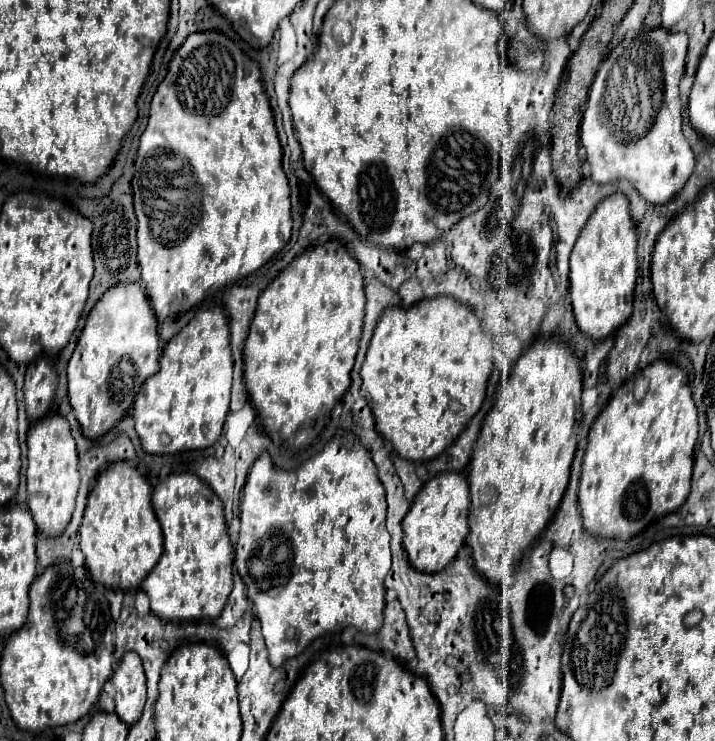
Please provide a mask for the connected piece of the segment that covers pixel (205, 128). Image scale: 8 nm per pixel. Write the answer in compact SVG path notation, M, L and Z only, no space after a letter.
M202 31L192 33L186 37L186 41L178 47L174 53L166 79L158 85L152 101L150 101L150 117L148 127L144 129L140 137L138 157L136 157L136 173L132 179L132 191L134 191L134 209L138 217L138 263L142 269L142 281L146 285L148 297L152 301L152 307L160 319L172 317L176 313L184 313L192 309L196 303L200 303L206 295L212 291L246 277L260 269L276 251L280 251L292 231L292 217L290 217L290 189L288 179L282 171L282 147L278 141L278 133L274 127L272 109L268 103L268 95L264 95L264 87L260 81L260 69L256 63L246 61L242 51L226 39L218 31Z

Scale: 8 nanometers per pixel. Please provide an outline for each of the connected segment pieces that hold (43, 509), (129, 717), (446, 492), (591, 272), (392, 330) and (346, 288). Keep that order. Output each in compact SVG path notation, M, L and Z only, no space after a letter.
M50 413L38 419L28 429L28 509L34 517L38 531L46 537L56 537L68 525L74 511L74 499L78 493L78 451L70 433L70 425L62 415Z
M128 651L110 681L116 689L116 713L128 725L136 723L146 699L146 677L138 653Z
M444 471L432 477L420 493L414 497L408 515L402 521L404 531L404 549L412 565L424 573L442 571L458 553L468 537L468 511L470 511L470 493L468 481L462 473Z
M614 193L598 203L594 213L590 215L586 227L582 229L572 255L570 255L570 301L576 325L582 333L592 339L604 339L612 335L626 319L632 315L632 301L634 301L634 287L638 277L638 259L636 259L638 235L636 225L630 215L630 203L622 193Z
M450 295L422 299L408 309L388 307L380 315L362 365L360 395L372 409L378 433L392 443L400 457L408 461L434 459L460 435L484 401L486 381L492 371L492 347L494 343L482 331L474 311Z
M340 241L308 247L264 289L250 323L250 341L246 339L244 345L244 379L266 433L278 431L294 449L300 449L318 437L332 407L350 387L350 371L358 353L362 321L364 275L358 261Z

